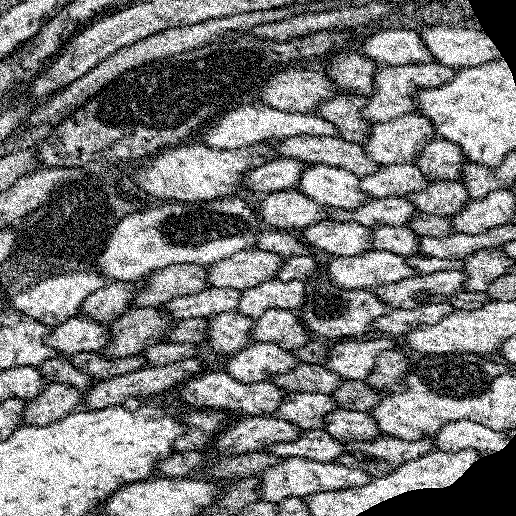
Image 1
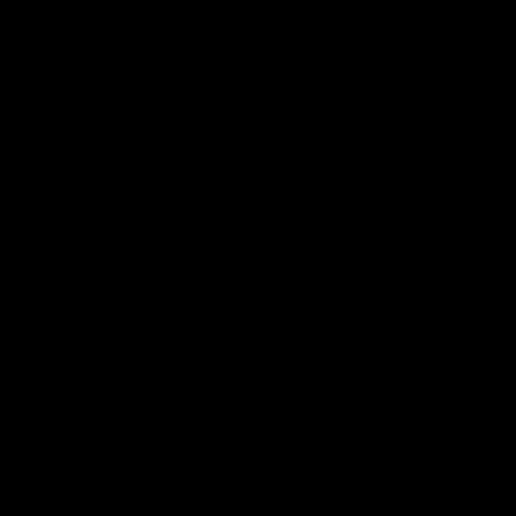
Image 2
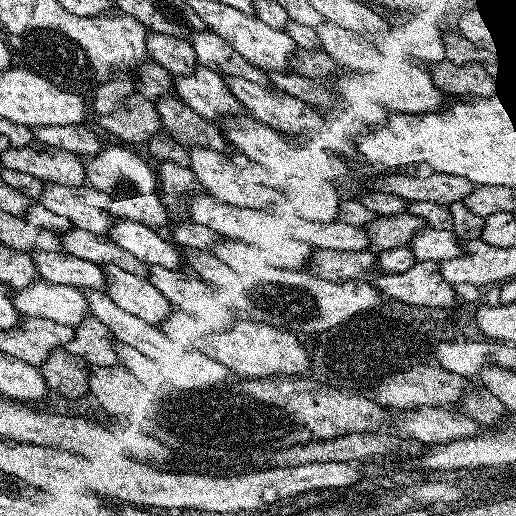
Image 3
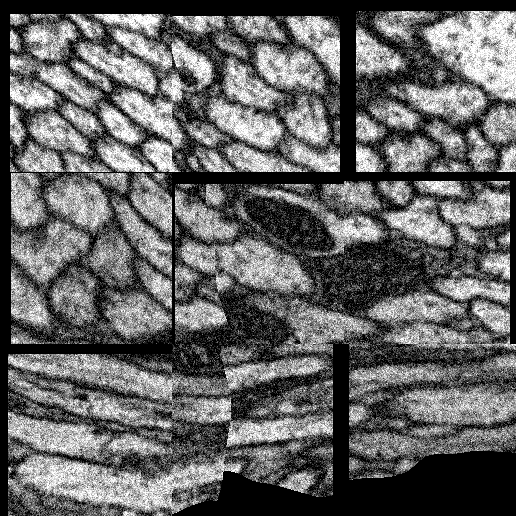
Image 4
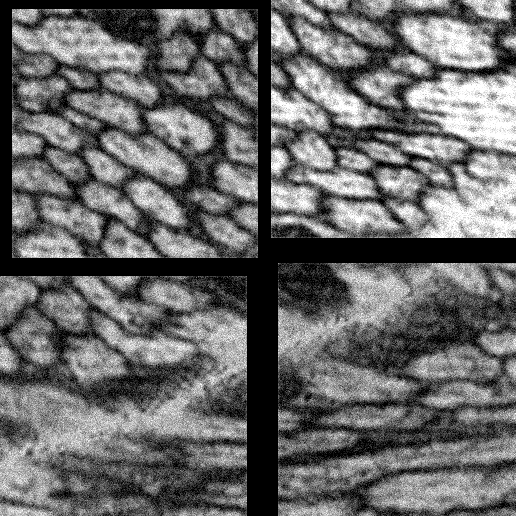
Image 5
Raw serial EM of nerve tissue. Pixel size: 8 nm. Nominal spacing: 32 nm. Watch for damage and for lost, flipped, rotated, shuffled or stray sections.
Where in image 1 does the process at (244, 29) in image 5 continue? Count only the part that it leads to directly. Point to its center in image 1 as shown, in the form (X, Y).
(341, 425)

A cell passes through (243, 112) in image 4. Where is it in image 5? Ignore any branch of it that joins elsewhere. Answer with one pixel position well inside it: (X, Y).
(252, 187)

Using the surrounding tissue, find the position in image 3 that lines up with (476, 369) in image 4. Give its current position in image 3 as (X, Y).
(496, 489)

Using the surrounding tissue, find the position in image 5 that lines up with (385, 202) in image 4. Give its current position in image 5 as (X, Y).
(393, 222)

